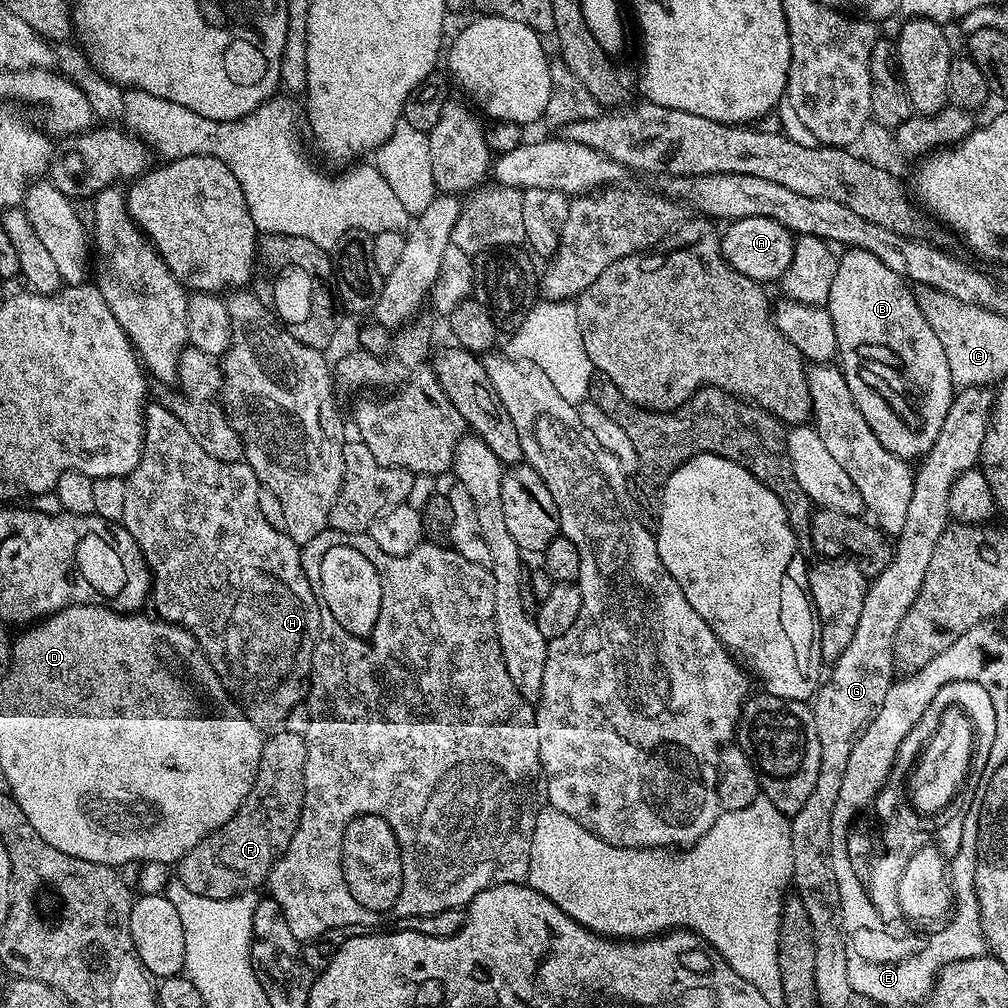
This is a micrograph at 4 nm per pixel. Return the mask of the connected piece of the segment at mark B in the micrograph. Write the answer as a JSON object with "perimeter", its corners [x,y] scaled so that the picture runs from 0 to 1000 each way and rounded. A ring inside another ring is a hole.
{"perimeter":[[[841,246],[838,251],[838,254],[834,253],[830,257],[827,281],[823,284],[819,303],[830,332],[831,364],[839,375],[839,383],[843,383],[843,391],[847,395],[851,407],[855,407],[855,415],[859,415],[863,427],[867,427],[871,438],[875,438],[875,442],[879,442],[879,446],[883,446],[883,450],[894,452],[896,456],[902,458],[912,457],[921,449],[923,442],[927,442],[927,435],[931,435],[931,427],[935,427],[935,419],[938,419],[938,411],[944,402],[946,382],[942,375],[942,363],[938,359],[938,347],[935,347],[935,339],[931,339],[931,331],[927,331],[927,327],[923,327],[923,319],[919,319],[919,312],[915,312],[909,299],[909,290],[901,287],[904,286],[902,279],[887,268],[883,268],[883,264],[879,264],[879,260],[873,260],[858,246]]]}

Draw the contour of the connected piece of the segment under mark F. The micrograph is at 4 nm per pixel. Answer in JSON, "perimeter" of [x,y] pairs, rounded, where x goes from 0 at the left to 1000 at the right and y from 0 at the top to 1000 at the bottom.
{"perimeter":[[[274,724],[269,729],[260,740],[258,763],[248,788],[244,788],[244,796],[240,796],[228,815],[213,821],[174,858],[174,868],[188,887],[219,893],[257,882],[257,877],[259,880],[265,874],[270,860],[278,854],[284,839],[288,839],[302,795],[306,741],[302,731],[291,726]]]}

